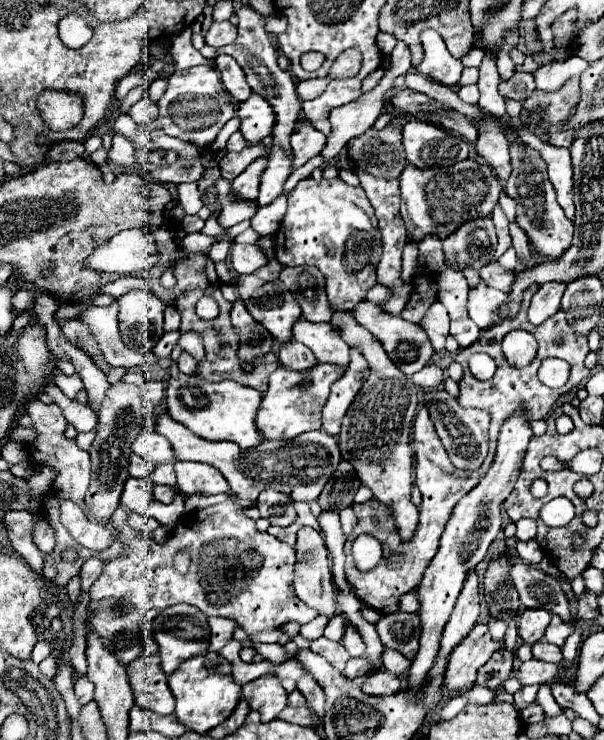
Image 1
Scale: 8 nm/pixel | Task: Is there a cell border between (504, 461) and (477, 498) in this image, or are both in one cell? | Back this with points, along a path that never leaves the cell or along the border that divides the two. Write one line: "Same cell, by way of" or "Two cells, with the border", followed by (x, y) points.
Same cell, by way of (497, 484)

